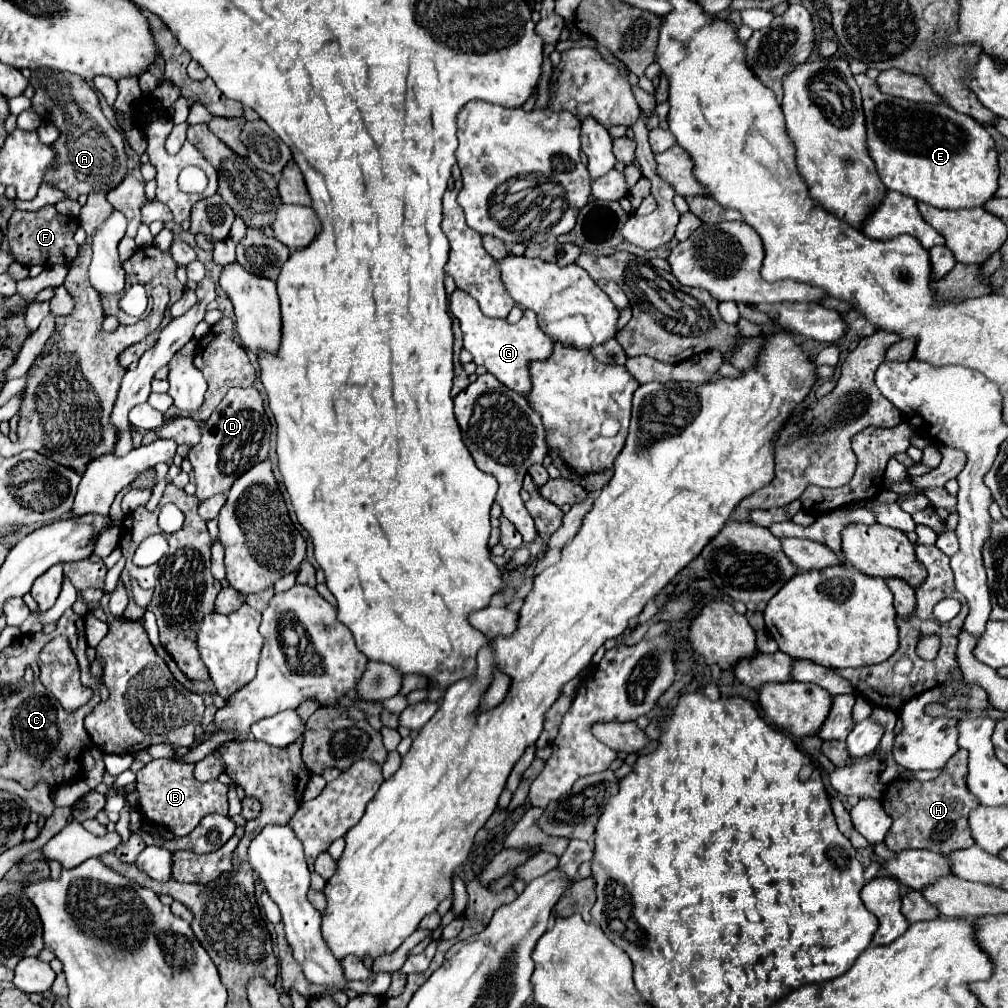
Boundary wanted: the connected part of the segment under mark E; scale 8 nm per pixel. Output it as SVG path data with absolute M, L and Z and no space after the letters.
M857 74L855 80L863 94L869 154L875 160L877 172L889 190L947 210L981 208L995 196L999 188L999 152L995 150L995 142L989 132L977 120L967 114L959 114L943 104L917 104L881 94L877 84L865 74Z

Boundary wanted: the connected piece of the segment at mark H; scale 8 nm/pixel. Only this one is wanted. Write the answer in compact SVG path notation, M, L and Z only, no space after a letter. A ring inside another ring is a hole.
M963 748L947 762L941 776L935 780L893 780L887 786L881 804L893 818L893 826L885 838L885 844L893 852L901 852L903 848L923 848L949 854L975 844L967 818L969 812L979 806L979 802L967 788L967 752Z

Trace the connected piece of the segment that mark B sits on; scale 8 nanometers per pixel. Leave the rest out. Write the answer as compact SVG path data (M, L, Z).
M153 760L143 770L137 772L137 792L141 796L139 808L145 820L165 826L175 836L187 836L207 814L225 814L227 816L227 792L229 786L219 780L199 782L193 776L193 764L175 762L175 760Z

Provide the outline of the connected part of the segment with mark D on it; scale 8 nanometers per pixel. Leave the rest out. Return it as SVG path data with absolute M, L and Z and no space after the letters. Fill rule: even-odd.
M249 386L249 388L231 388L225 394L225 398L221 400L221 404L215 408L215 412L211 414L211 418L205 422L201 442L189 450L189 462L193 464L195 486L197 486L195 498L199 502L203 502L203 500L207 500L207 498L211 498L215 494L229 492L231 484L243 472L247 472L249 468L253 468L255 464L263 462L269 456L269 426L271 426L271 422L269 422L269 418L265 414L263 398L261 398L261 394L257 392L255 386Z

